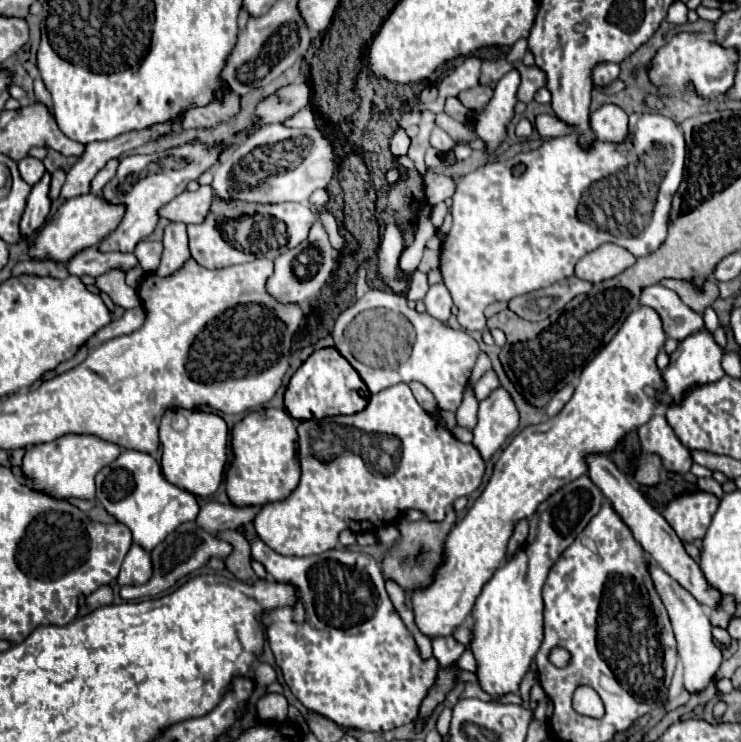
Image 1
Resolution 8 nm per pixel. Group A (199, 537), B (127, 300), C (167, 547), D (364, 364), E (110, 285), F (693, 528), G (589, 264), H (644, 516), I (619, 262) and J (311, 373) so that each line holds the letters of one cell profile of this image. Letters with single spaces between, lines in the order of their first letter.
A C
B E
D
F
G I
H
J

